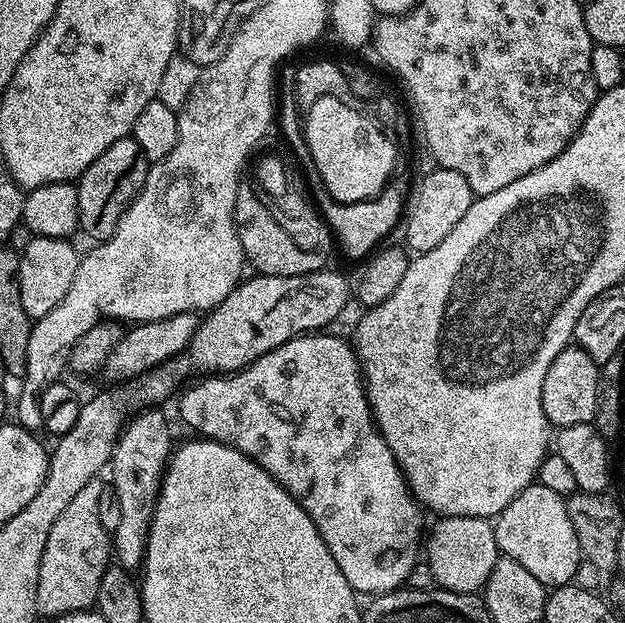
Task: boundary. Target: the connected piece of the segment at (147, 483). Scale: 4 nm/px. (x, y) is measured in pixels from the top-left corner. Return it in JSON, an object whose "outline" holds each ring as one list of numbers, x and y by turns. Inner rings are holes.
{"outline":[[149,407,138,417,130,416,113,448,113,457,107,466,113,472,111,484,119,495,119,527,111,535,111,553,116,564,130,571,140,570,145,560,145,544,149,524,153,518,153,505,161,490,161,476,169,462,169,421,157,407]]}

